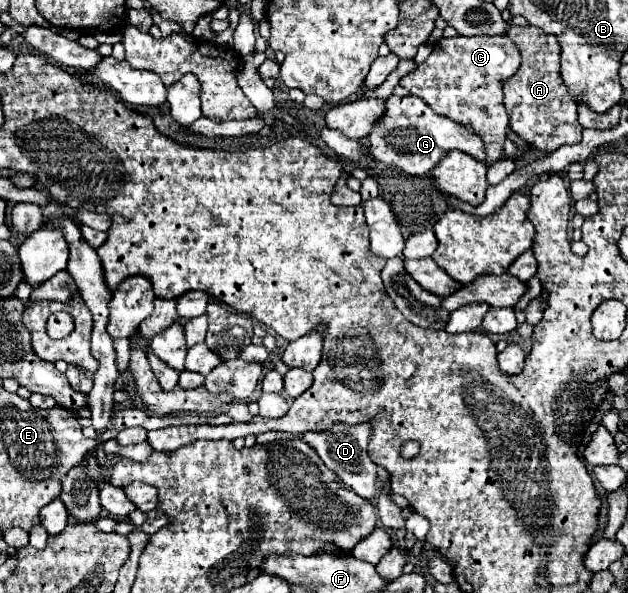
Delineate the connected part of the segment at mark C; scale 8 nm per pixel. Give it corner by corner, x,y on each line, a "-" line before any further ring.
505,35
499,37
449,37
449,39
439,39
439,43
433,47
431,55
427,57
425,63
417,65
415,71
409,75
401,77
399,85
407,89
411,95
421,97
437,115
445,115
461,125
471,125
475,133
483,139
485,153
487,153
487,165
493,165
499,161
503,153
503,141
507,137
509,129
509,115
503,105
503,83
517,71
521,63
519,49
515,49
513,41
509,41

